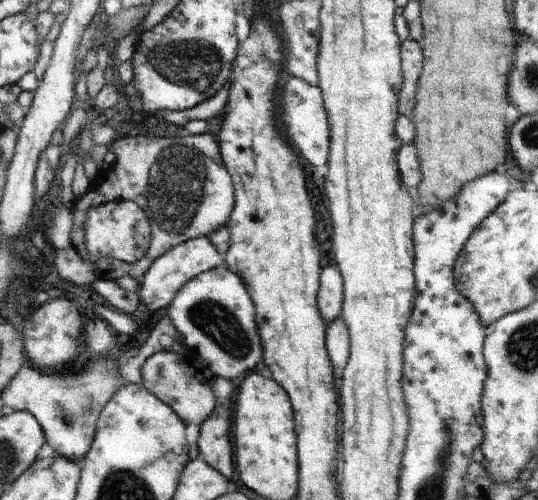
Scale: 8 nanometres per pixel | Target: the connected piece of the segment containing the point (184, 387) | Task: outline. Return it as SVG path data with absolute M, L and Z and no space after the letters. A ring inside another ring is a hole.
M161 351L150 356L140 368L142 383L154 397L162 400L186 424L202 425L213 414L215 401L210 389L214 374L195 359Z

